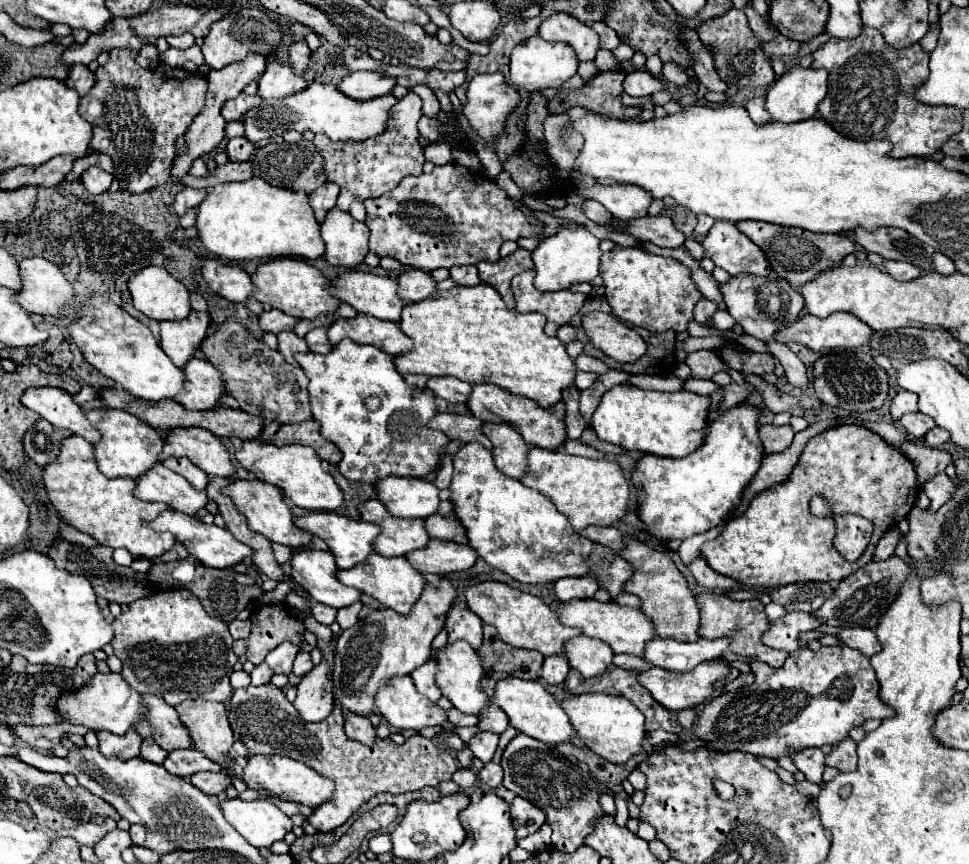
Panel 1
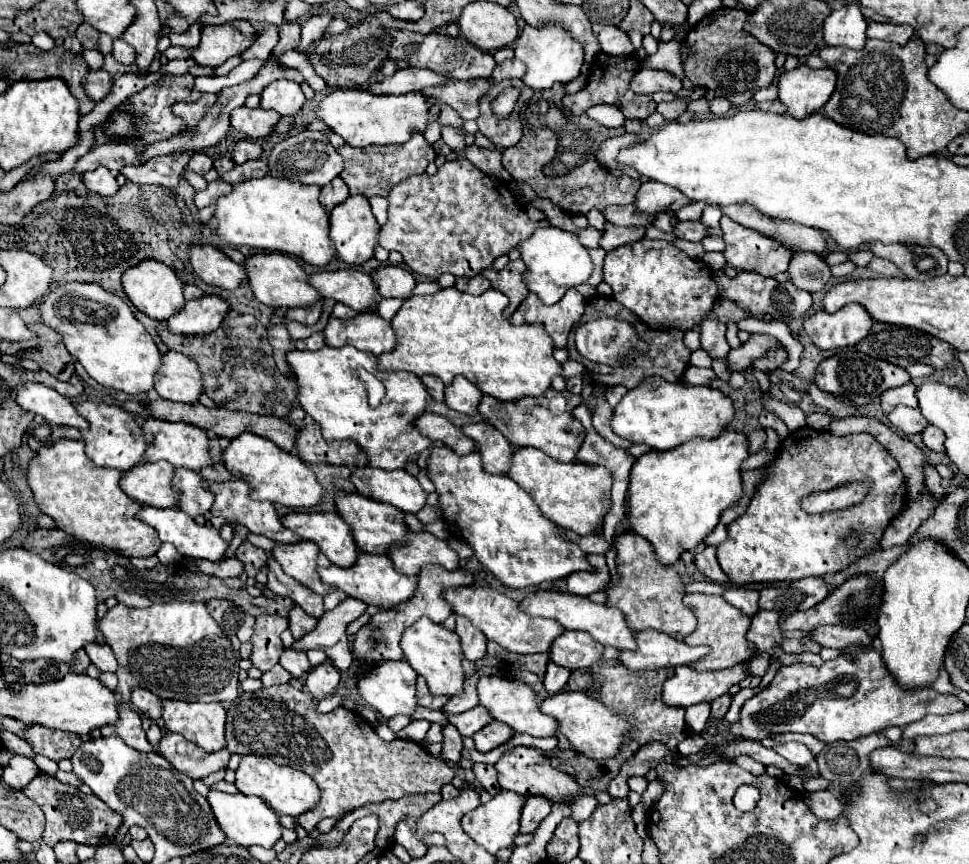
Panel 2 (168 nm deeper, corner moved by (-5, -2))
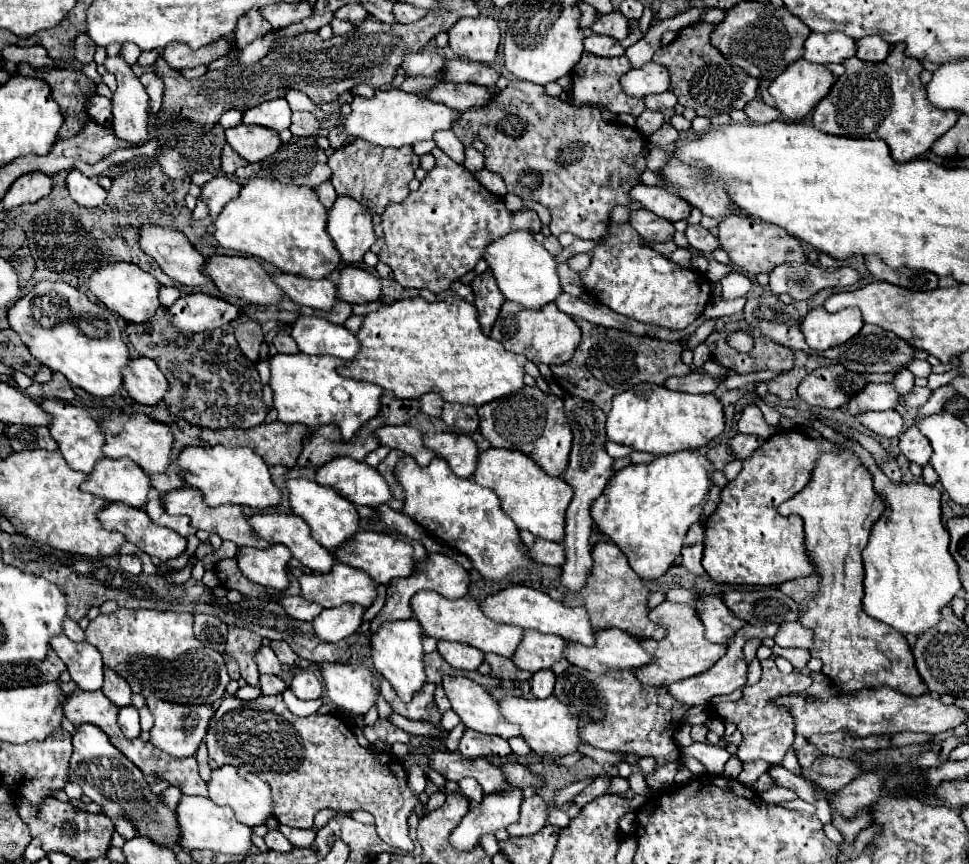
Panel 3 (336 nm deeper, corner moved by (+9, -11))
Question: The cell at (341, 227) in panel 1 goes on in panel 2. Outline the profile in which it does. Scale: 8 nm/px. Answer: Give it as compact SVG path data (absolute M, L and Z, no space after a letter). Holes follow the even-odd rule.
M351 195L347 201L343 201L343 205L337 205L331 211L331 239L337 247L337 257L349 265L359 265L373 257L379 229L381 229L381 225L373 217L371 205L365 197Z

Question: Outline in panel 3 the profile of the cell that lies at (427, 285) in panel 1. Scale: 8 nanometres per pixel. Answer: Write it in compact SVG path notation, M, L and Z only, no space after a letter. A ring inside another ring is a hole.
M347 266L341 270L337 290L339 290L339 298L349 304L369 304L381 298L379 278L355 266Z

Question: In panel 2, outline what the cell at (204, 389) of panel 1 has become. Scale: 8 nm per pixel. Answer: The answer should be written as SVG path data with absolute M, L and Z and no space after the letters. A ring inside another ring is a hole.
M177 351L163 353L163 367L155 375L155 391L167 401L197 403L203 393L197 363Z

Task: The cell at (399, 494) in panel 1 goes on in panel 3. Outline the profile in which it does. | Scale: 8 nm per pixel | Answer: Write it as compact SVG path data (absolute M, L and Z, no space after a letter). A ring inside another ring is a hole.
M337 458L337 462L321 466L315 482L333 488L357 506L379 508L393 500L385 478L369 464L353 462L353 458Z

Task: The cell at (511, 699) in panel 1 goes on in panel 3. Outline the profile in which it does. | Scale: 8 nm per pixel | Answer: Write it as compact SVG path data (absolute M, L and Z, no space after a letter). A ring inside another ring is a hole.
M445 676L443 686L453 710L459 714L465 728L483 734L497 734L501 738L515 738L521 734L519 726L503 718L499 702L489 694L489 690L471 678Z

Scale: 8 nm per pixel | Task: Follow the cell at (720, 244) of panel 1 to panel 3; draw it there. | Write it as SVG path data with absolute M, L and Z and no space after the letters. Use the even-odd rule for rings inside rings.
M725 218L719 222L719 242L721 248L729 254L729 262L735 270L747 272L751 276L757 276L761 272L769 274L775 266L781 262L803 262L805 254L795 236L789 236L779 226L767 224L767 222L745 222L745 218Z

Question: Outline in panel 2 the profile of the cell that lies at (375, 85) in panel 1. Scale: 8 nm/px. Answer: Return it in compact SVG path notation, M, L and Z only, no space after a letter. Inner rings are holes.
M407 67L399 69L393 77L383 79L383 83L371 85L373 93L391 93L391 95L403 95L411 91L421 91L435 85L445 85L449 77L443 77L441 73L435 73L431 69L421 67Z

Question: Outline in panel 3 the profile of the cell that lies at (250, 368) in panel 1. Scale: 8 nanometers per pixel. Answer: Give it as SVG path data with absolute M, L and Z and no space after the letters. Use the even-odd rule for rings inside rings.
M159 308L153 322L129 324L127 334L139 356L153 358L167 376L171 388L163 402L171 416L211 430L253 428L265 422L269 410L263 402L257 366L241 352L231 324L205 334L177 334L169 322L167 310Z

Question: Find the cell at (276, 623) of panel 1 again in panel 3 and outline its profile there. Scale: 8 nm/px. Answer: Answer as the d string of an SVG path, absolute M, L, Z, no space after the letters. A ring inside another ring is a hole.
M229 626L227 634L227 654L239 664L241 676L247 680L247 684L259 682L259 670L255 664L255 654L261 648L263 638L255 632L239 626Z

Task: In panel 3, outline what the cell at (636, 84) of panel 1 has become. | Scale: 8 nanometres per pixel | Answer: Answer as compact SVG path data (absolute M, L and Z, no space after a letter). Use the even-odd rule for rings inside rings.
M649 62L637 70L629 70L621 76L621 88L627 96L645 98L647 94L661 94L669 90L669 74L663 66Z

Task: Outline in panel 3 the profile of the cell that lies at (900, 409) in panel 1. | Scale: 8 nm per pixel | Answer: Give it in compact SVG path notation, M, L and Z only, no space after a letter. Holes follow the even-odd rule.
M873 384L865 386L865 390L861 390L861 394L853 398L853 402L849 402L849 412L853 416L859 416L871 410L895 410L897 404L899 404L899 394L893 390L893 386Z

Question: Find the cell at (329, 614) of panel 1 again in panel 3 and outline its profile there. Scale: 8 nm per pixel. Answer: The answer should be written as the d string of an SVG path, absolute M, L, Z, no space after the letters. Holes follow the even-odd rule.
M289 596L289 598L281 598L279 604L285 608L285 612L295 618L295 620L307 620L311 622L317 614L321 614L321 606L301 598L301 596Z

